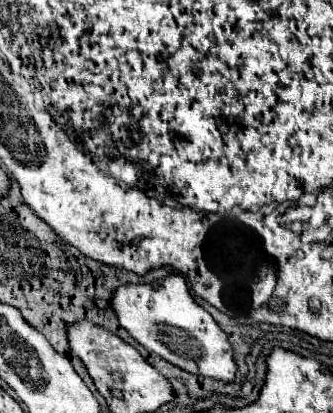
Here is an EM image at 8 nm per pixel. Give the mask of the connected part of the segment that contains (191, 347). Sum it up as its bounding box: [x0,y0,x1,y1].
[110,274,236,382]

